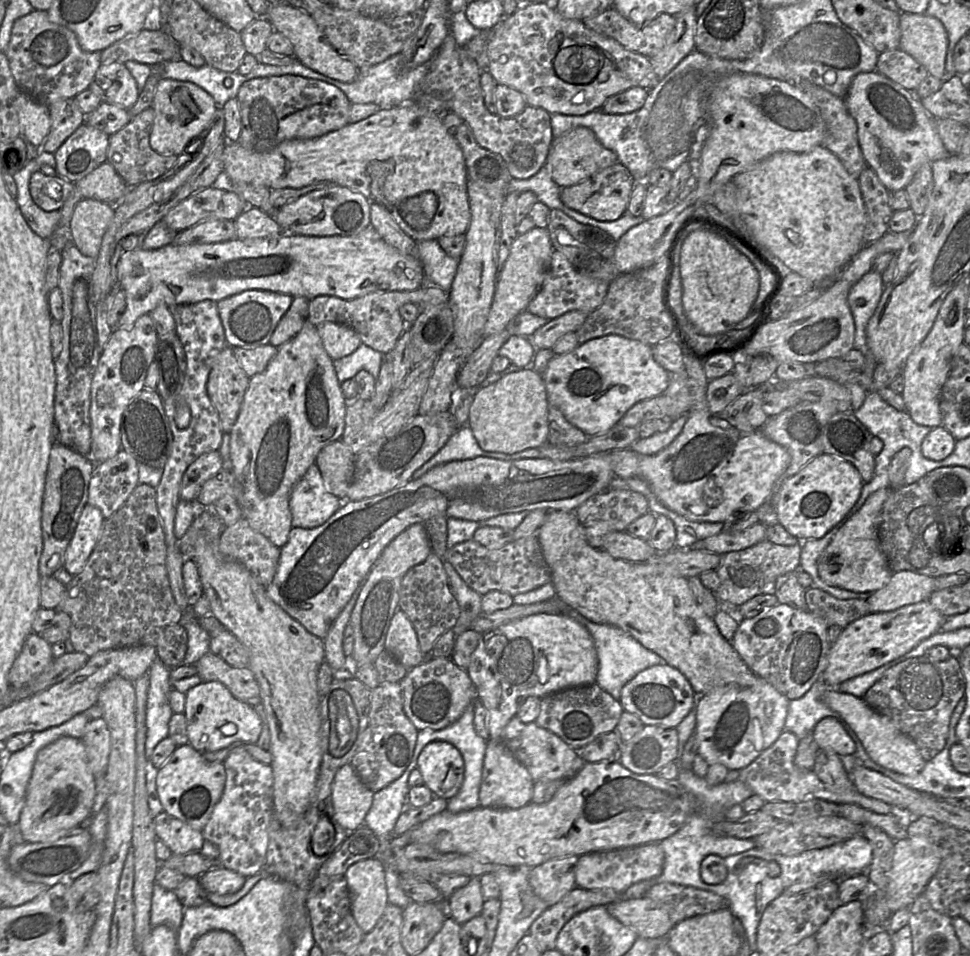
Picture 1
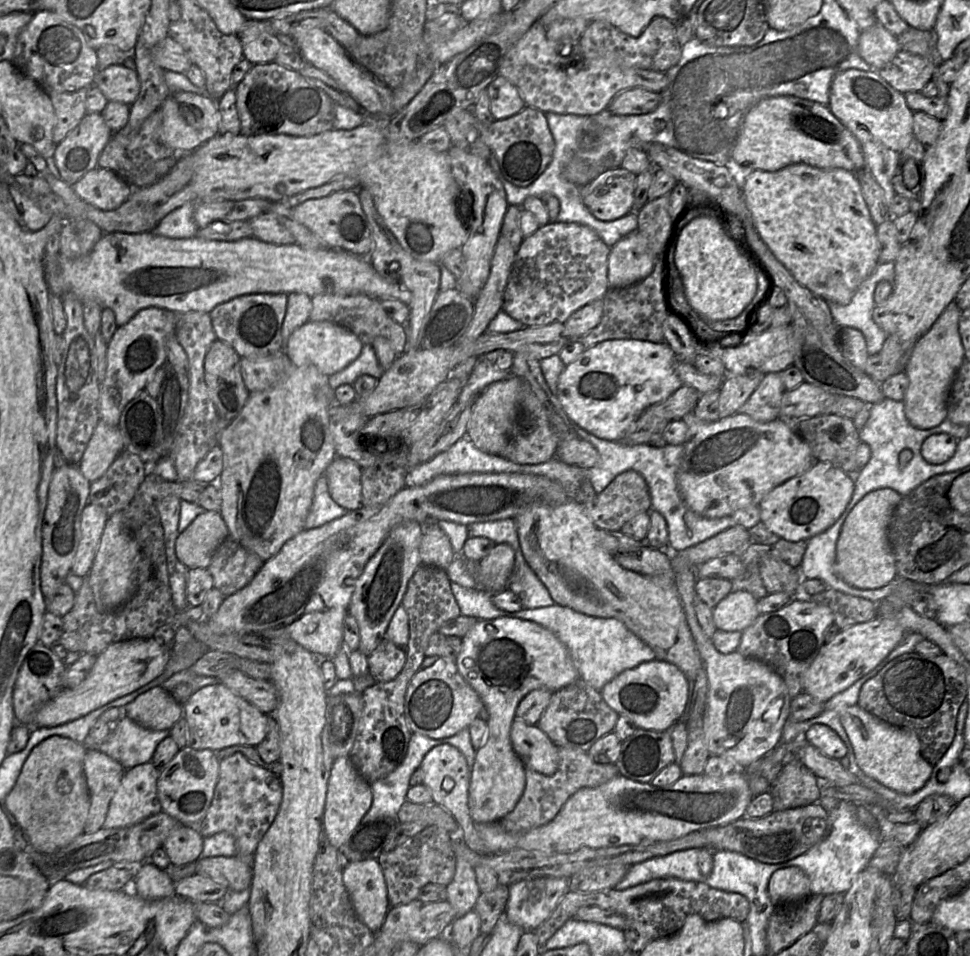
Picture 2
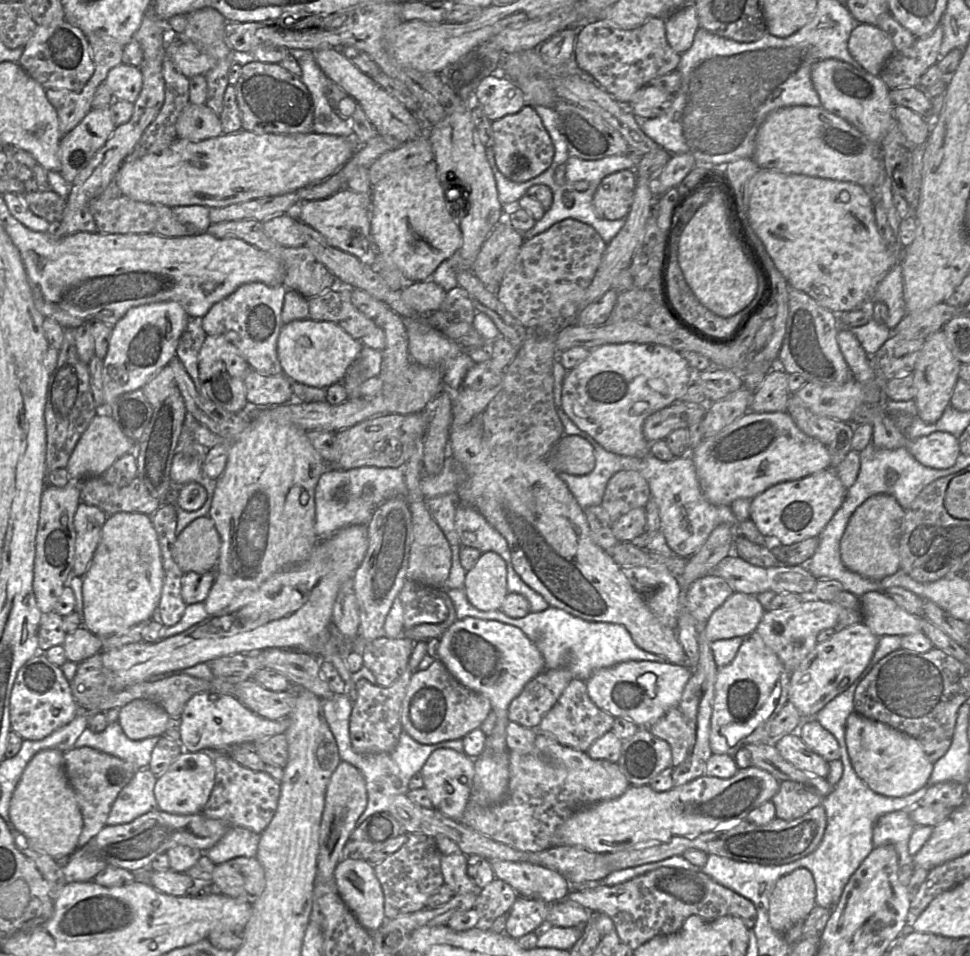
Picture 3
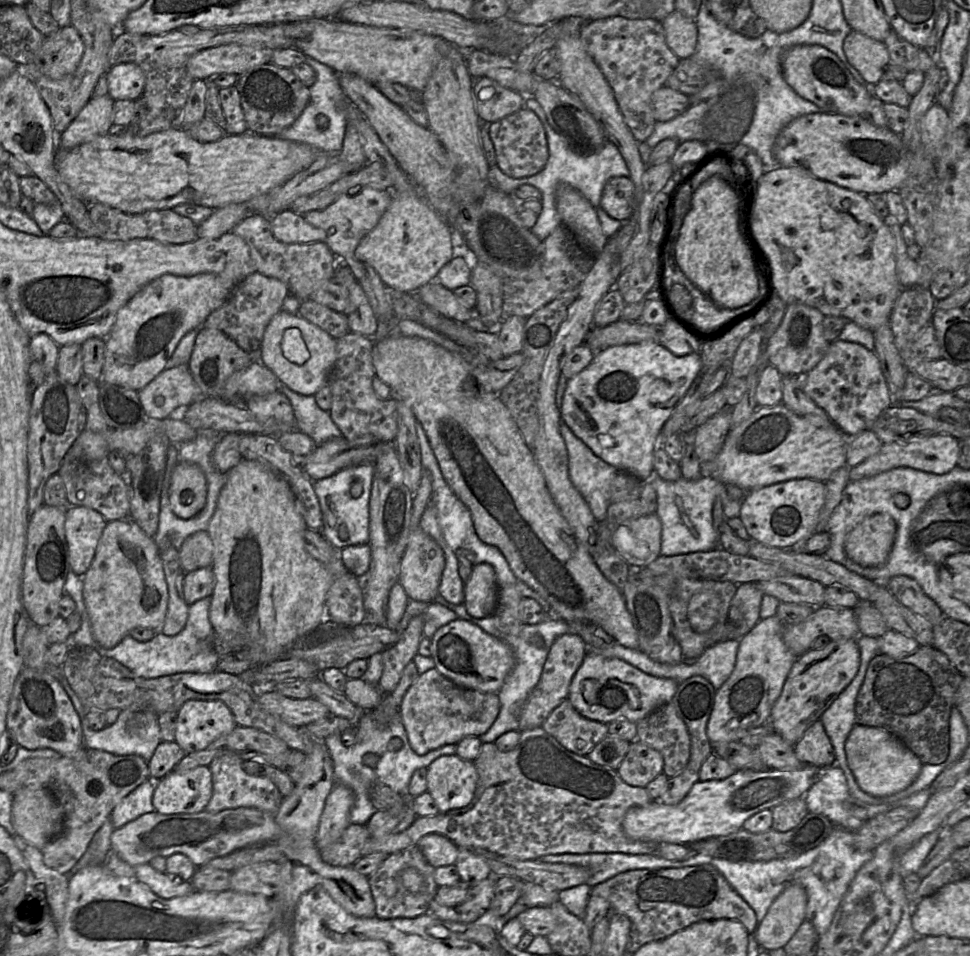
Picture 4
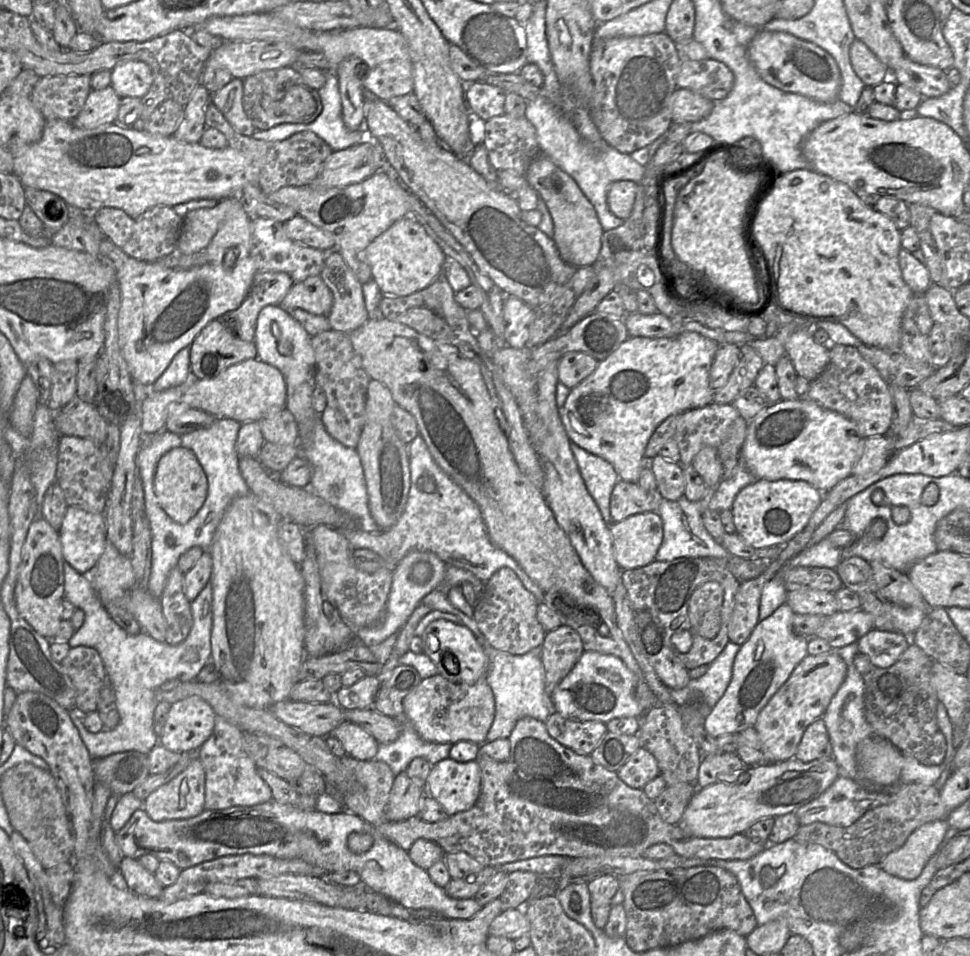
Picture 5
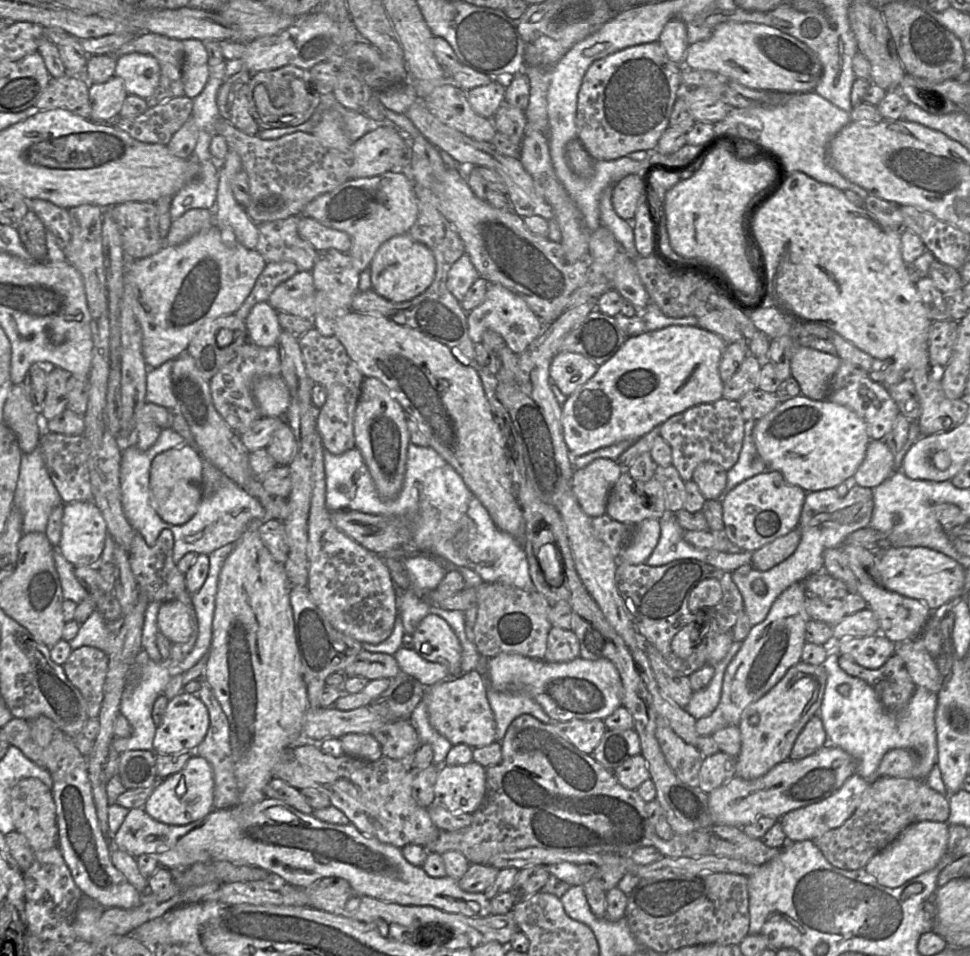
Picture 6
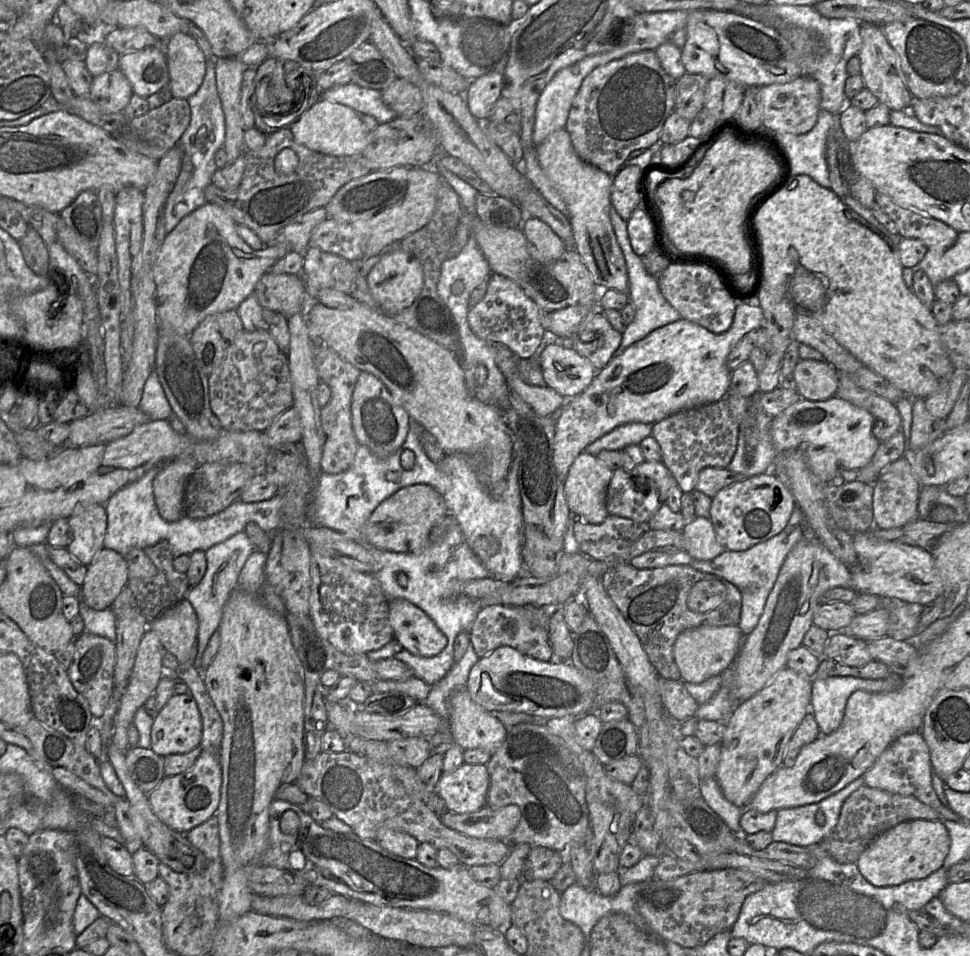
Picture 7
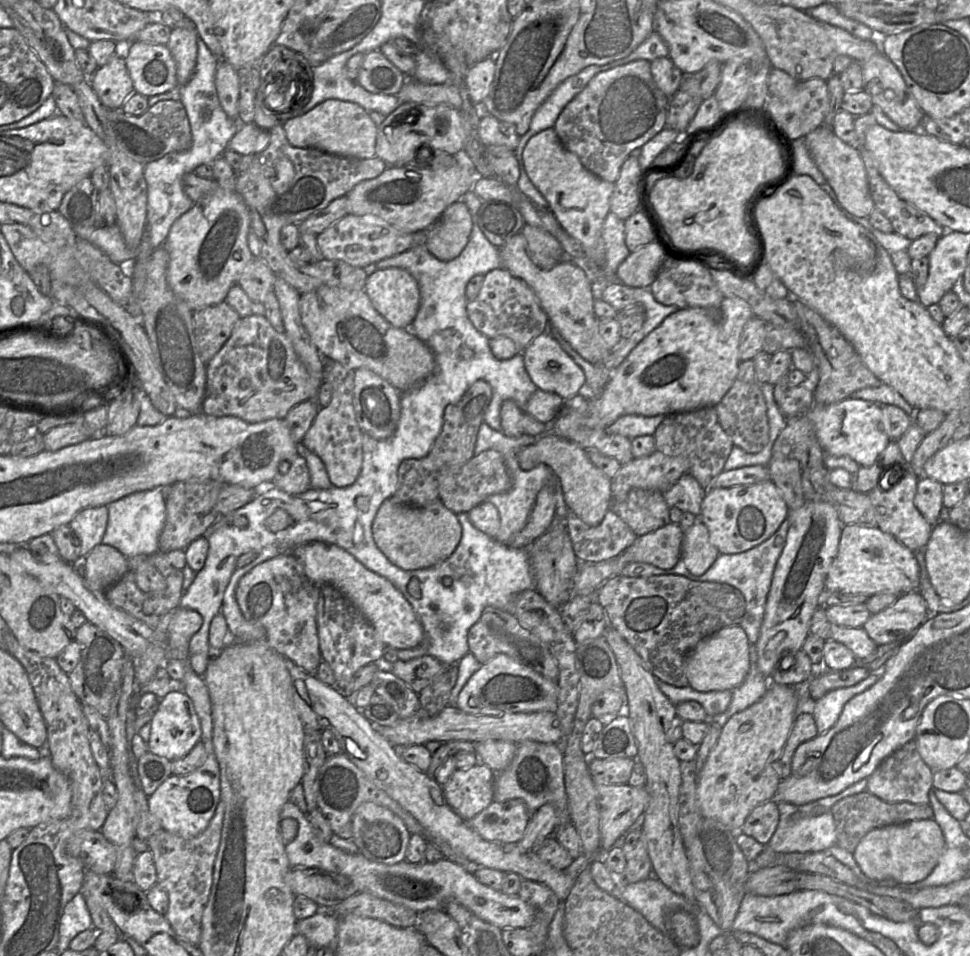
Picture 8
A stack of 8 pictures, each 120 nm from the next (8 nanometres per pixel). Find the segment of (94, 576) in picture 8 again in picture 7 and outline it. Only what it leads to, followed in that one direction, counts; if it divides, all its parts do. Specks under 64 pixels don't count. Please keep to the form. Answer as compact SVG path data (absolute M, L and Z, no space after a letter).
M103 547L87 566L80 599L92 609L108 609L128 580L126 559L116 551Z

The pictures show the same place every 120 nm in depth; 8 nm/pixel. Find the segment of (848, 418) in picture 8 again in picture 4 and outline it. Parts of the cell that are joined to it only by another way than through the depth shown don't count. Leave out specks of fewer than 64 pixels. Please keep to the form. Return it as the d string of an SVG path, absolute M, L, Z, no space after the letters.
M783 403L758 407L749 419L732 427L712 463L701 463L702 476L711 476L724 485L737 485L745 491L792 479L826 482L834 471L847 465L848 440L835 424L816 427Z

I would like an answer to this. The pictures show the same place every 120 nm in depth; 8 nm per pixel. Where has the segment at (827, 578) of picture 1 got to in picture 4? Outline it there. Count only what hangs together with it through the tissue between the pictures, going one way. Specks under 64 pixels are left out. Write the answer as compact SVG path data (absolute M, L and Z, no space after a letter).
M877 513L866 517L847 535L845 553L861 566L880 566L889 557L896 530L895 520L889 514Z

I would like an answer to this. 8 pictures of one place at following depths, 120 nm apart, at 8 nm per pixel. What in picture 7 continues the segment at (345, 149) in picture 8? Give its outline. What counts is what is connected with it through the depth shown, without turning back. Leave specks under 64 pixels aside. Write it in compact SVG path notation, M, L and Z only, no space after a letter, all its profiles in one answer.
M319 100L289 127L297 143L310 150L331 156L361 155L371 133L363 124L360 114L354 109L328 100Z

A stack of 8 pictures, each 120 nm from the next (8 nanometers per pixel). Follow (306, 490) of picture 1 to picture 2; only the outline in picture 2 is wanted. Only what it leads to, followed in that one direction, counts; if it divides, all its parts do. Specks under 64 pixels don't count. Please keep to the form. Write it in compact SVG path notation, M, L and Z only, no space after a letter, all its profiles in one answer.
M321 475L315 484L312 505L305 521L305 529L320 527L348 512L331 498L327 478L325 475Z

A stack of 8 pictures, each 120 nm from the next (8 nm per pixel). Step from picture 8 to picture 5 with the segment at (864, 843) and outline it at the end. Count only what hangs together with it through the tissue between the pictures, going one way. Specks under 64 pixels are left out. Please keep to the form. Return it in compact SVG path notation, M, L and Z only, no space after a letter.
M946 819L919 826L902 846L888 853L878 865L890 875L905 880L917 878L939 848L948 828Z

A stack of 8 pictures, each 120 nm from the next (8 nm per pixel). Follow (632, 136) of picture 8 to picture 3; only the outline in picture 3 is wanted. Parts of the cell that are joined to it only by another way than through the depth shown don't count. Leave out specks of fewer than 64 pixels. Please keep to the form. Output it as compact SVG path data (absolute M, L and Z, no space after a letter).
M650 18L641 26L626 30L619 28L606 20L594 20L579 28L575 41L573 58L579 68L590 79L607 91L620 103L629 107L633 95L651 80L668 74L678 68L681 54L673 50L666 38L665 20Z

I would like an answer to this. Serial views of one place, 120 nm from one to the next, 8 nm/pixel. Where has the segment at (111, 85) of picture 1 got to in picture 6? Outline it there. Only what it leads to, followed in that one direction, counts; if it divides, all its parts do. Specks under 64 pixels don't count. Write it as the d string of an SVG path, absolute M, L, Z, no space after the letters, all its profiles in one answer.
M130 53L117 58L115 76L123 80L128 94L147 100L158 86L160 66L151 55Z

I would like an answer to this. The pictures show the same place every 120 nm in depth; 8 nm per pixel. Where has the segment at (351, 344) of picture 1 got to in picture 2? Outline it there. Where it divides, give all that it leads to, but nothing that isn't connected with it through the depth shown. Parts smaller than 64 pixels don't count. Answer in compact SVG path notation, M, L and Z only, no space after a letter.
M309 320L290 335L285 345L285 353L293 365L312 364L321 373L330 376L354 361L362 347L359 337L344 326L331 321Z

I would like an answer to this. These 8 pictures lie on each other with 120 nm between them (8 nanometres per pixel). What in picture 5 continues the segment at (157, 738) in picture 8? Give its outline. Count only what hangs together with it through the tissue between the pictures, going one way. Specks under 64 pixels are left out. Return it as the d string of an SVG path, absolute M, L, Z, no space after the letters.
M190 696L171 704L159 745L172 752L195 754L213 732L216 713L206 701Z

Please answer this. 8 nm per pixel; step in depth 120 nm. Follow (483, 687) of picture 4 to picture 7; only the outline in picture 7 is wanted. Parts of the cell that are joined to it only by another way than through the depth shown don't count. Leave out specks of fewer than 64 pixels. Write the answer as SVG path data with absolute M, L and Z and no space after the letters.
M389 600L389 622L399 646L417 656L432 657L447 646L447 637L434 620L408 600Z

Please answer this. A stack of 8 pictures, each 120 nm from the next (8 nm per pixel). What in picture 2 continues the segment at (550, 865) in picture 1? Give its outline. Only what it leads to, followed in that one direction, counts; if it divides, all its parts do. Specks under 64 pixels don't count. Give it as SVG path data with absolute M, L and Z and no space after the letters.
M543 876L511 884L506 919L524 931L536 930L570 890L569 881L567 877Z

